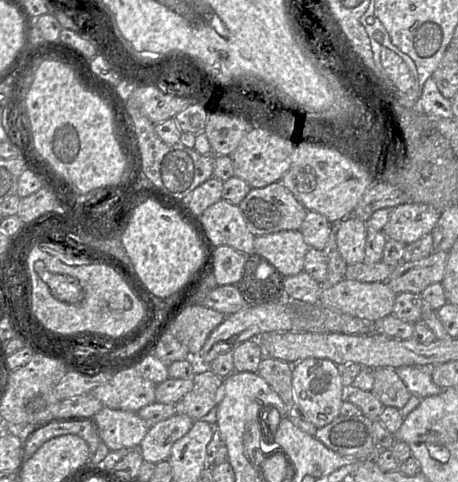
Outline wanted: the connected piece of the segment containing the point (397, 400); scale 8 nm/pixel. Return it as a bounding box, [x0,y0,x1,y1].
[372,368,411,408]

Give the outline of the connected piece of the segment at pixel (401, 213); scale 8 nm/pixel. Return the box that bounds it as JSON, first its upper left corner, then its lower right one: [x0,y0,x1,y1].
[383,202,441,245]

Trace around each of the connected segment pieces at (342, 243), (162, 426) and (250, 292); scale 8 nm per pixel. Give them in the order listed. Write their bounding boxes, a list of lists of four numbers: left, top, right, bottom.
[[335,216,366,265],[138,413,193,464],[230,253,286,305]]

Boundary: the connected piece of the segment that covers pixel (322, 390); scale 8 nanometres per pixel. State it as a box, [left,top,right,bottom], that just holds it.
[292,358,347,428]

